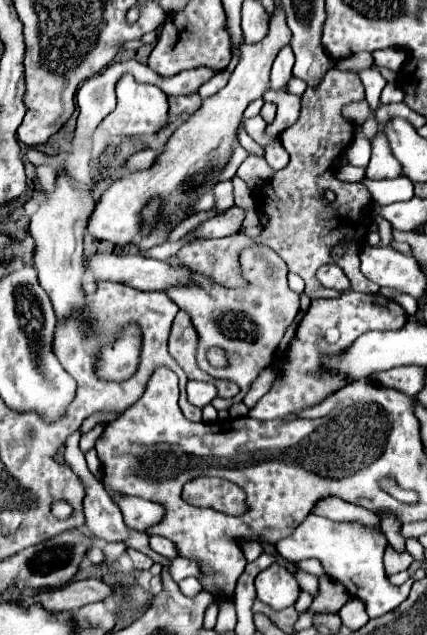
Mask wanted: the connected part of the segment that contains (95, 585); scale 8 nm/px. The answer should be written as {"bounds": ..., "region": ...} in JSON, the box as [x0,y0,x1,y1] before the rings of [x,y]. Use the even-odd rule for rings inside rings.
{"bounds":[32,578,114,614],"region":[[[88,578],[88,580],[70,582],[62,588],[56,588],[56,590],[40,592],[40,594],[32,596],[32,600],[40,602],[46,610],[69,614],[86,606],[86,604],[90,604],[90,602],[106,600],[112,594],[114,594],[114,588],[108,586],[102,578]]]}

